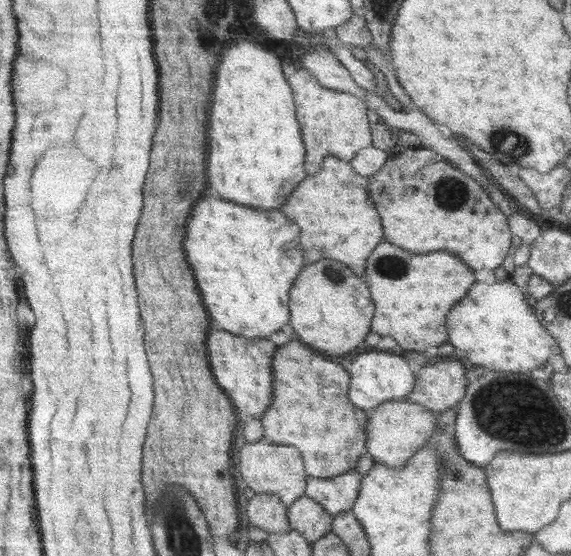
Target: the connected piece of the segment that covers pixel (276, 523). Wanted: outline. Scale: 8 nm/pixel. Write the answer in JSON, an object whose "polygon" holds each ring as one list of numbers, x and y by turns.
{"polygon":[[256,493,249,500,248,516,252,525,270,533,287,534,294,529,290,521,290,507,275,493]]}

